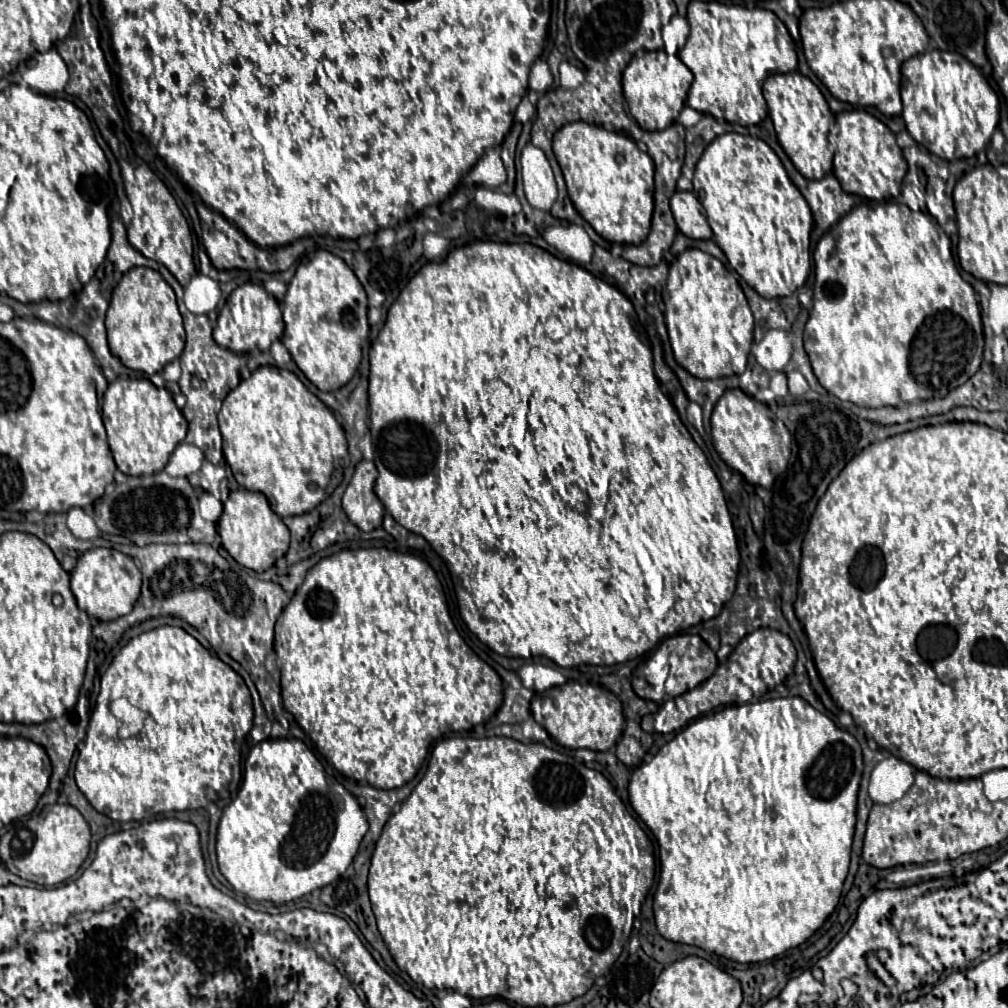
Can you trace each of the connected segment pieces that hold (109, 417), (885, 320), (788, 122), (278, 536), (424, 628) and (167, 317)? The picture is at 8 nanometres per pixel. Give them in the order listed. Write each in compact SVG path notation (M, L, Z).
M116 378L114 382L110 382L104 394L102 418L116 466L128 476L160 472L174 448L186 438L188 430L188 422L174 404L173 395L164 387L154 386L146 378Z
M864 200L838 222L832 230L828 230L814 248L814 296L812 296L812 310L810 318L804 326L804 348L810 352L810 364L814 368L814 374L818 382L836 398L854 402L862 408L884 408L884 406L898 406L902 402L914 402L914 400L928 400L928 398L942 398L952 388L964 384L968 378L972 378L980 366L982 360L982 348L984 348L984 332L982 332L982 320L980 320L980 306L976 300L974 288L962 280L962 276L955 264L951 250L949 237L940 229L938 222L930 218L930 214L924 212L912 212L906 204L898 202L874 202Z
M798 71L788 74L772 74L766 78L764 86L764 98L768 102L768 114L773 122L776 136L792 164L810 180L820 180L826 174L826 162L822 156L826 154L826 134L818 130L818 124L812 118L812 100L820 98L818 88L810 82L810 79Z
M244 488L230 492L228 500L224 502L222 516L216 522L216 528L218 528L218 534L222 538L224 550L240 566L246 566L254 572L264 572L270 566L274 566L274 562L286 554L288 544L290 544L290 530L272 512L266 496L260 492L244 490Z
M360 548L360 550L342 550L334 556L320 560L304 578L304 584L296 590L290 604L284 608L280 620L275 624L274 648L277 654L277 665L281 673L280 685L284 708L296 718L300 728L312 738L318 752L344 776L358 782L368 782L374 788L400 788L412 780L426 760L430 746L439 739L461 731L468 731L472 726L486 722L502 704L502 680L500 676L482 662L470 646L458 634L442 592L442 584L436 578L432 566L412 554L400 554L388 548Z
M134 268L128 270L118 286L112 292L112 300L106 312L106 330L108 330L108 346L110 352L120 358L120 362L132 370L146 372L148 376L160 372L168 362L176 360L182 350L184 350L184 326L182 326L182 316L176 306L176 294L174 290L166 284L166 280L160 276L160 272L152 268Z

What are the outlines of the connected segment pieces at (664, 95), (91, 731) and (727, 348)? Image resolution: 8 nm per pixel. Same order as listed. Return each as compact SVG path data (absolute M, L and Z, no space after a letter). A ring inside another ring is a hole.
M664 50L636 54L624 70L622 88L630 114L634 116L638 126L642 130L664 130L666 126L674 124L686 104L692 78L692 72L678 56L670 56Z
M178 626L148 630L132 638L116 654L110 668L101 677L86 740L82 742L76 760L76 784L98 812L116 822L144 820L162 812L203 808L208 802L230 798L240 784L240 746L252 728L252 716L254 710L248 686L226 662L212 656L196 638Z
M690 248L670 265L666 290L664 317L676 362L702 380L742 374L752 346L754 318L734 274L718 258Z

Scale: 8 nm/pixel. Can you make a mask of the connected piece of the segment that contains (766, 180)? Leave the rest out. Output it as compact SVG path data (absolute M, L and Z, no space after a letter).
M736 132L714 138L700 156L692 182L694 194L708 214L708 224L714 232L716 244L748 286L764 298L790 296L804 286L810 272L812 214L800 190L790 182L780 158L766 142Z

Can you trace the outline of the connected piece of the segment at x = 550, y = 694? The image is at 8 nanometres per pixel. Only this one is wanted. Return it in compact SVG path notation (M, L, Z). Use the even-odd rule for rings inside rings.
M567 681L544 694L534 694L532 716L560 746L566 746L570 750L610 750L624 729L620 700L606 688L592 684L582 685L577 681Z

